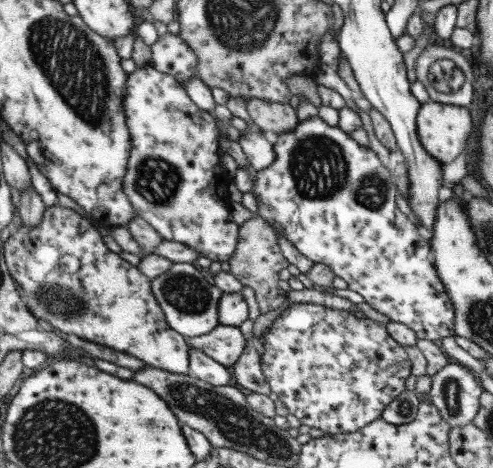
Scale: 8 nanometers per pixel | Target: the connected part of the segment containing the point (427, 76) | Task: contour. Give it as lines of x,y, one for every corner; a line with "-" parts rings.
430,41
428,45
419,53
415,65
416,80
423,84
429,100
440,104
451,104
453,106
467,107
472,101
473,88
471,81
474,79
472,68
467,63
465,57
453,51
450,45
439,41

